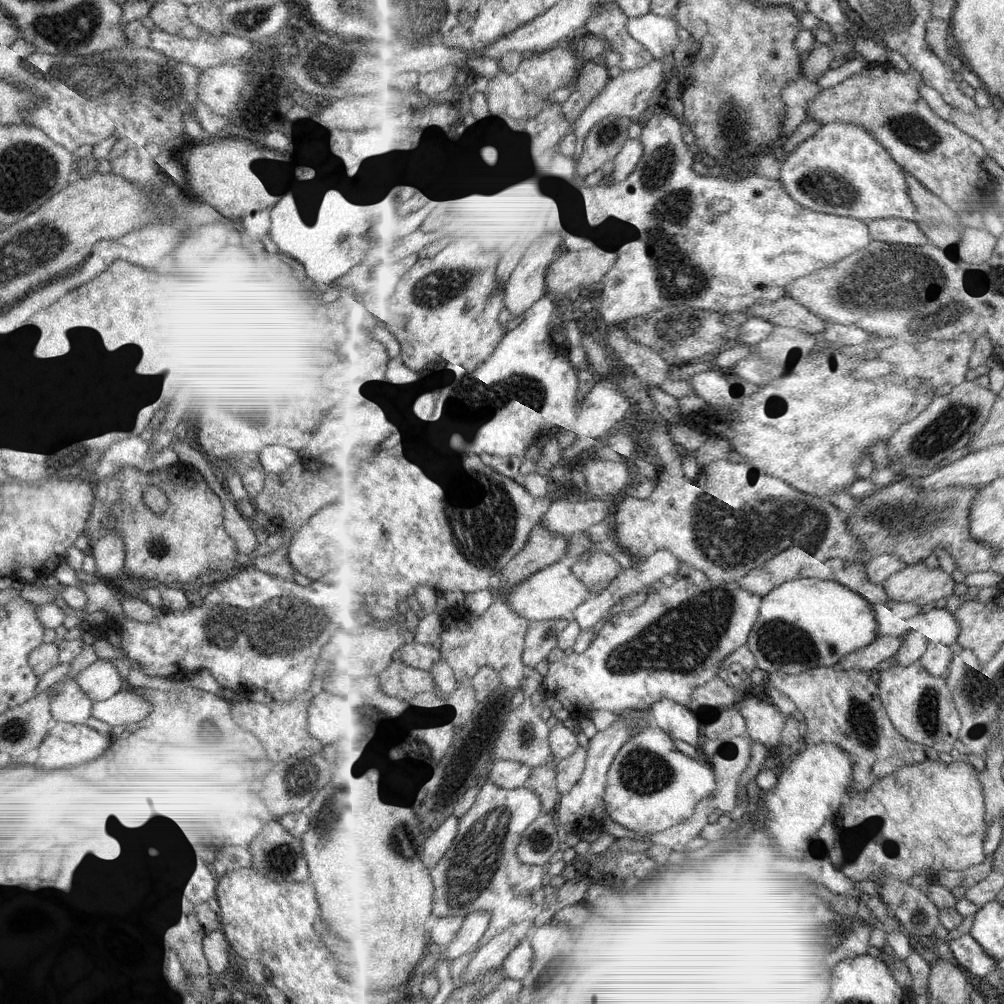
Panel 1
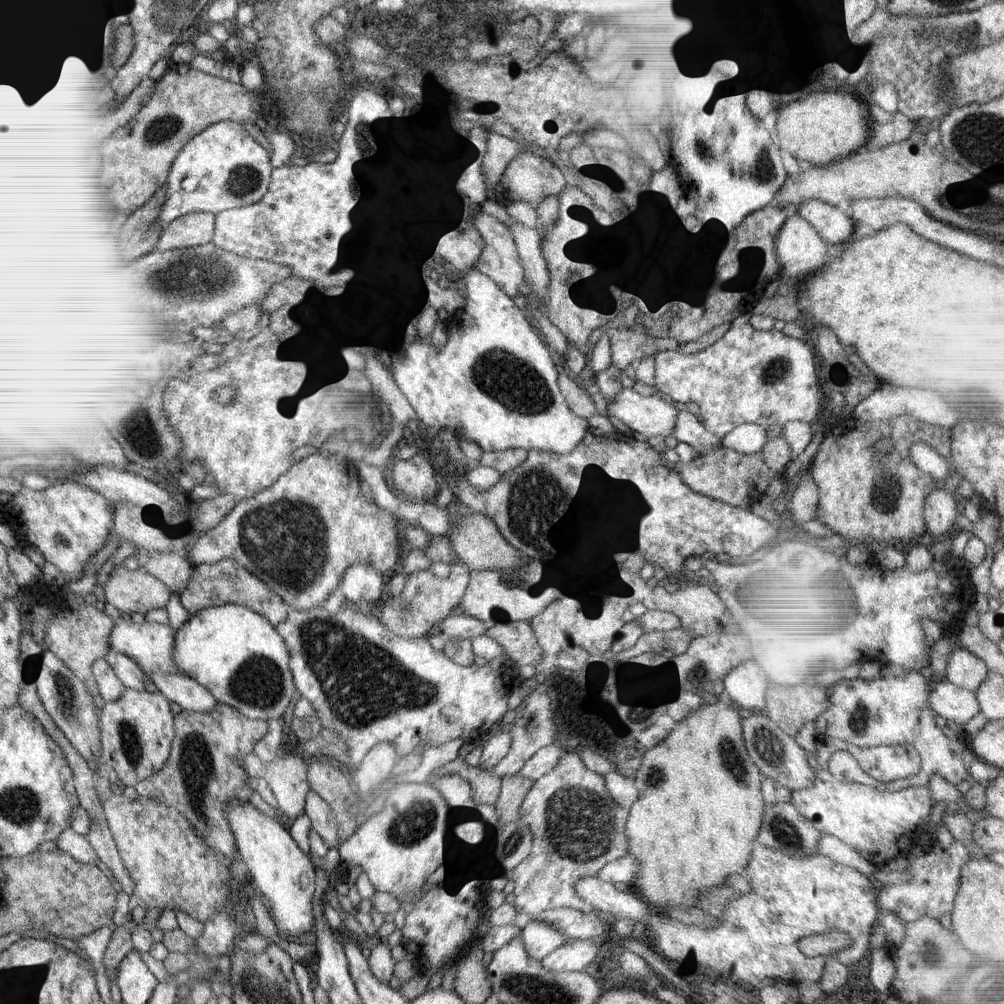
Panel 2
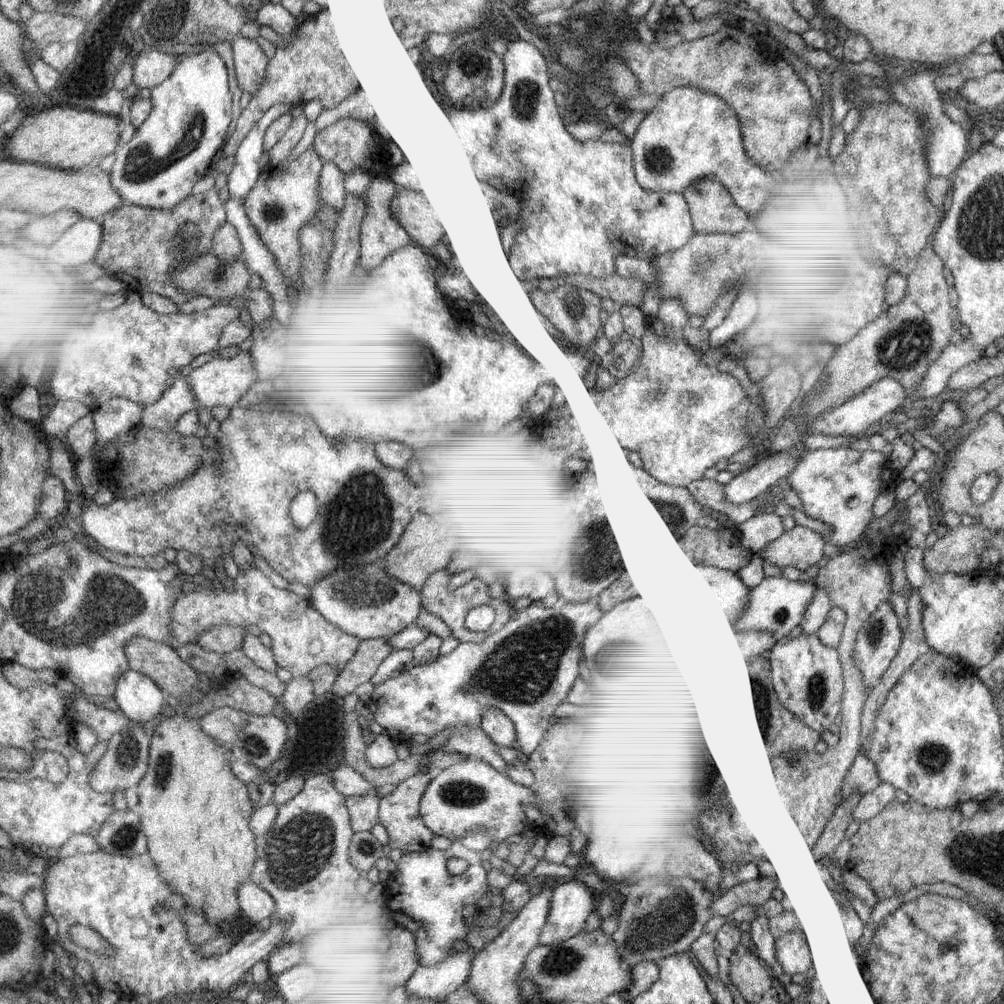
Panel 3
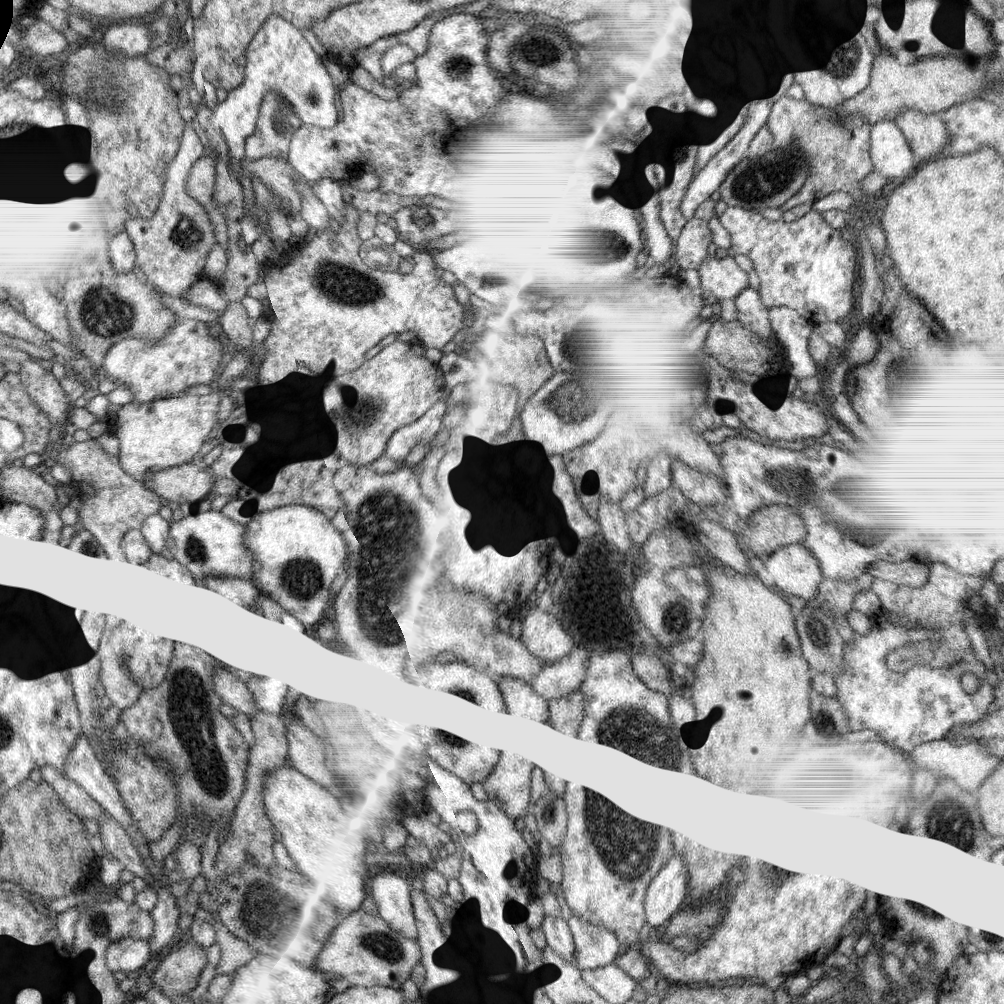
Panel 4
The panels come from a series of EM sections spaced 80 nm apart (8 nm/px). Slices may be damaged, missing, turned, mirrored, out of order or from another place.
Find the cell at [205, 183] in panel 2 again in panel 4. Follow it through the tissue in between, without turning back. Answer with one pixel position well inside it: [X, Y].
[284, 61]

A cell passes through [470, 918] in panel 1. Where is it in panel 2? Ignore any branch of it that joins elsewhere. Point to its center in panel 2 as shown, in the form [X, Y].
[798, 894]

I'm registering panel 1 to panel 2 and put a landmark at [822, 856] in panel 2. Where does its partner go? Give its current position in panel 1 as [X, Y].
[258, 862]

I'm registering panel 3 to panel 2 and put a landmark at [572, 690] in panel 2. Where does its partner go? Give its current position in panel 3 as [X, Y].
[315, 717]

